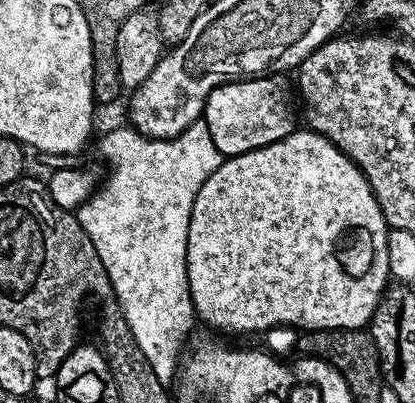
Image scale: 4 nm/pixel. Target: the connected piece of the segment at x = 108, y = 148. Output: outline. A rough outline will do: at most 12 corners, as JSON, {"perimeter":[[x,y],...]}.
{"perimeter":[[203,120],[123,124],[78,207],[152,372],[196,323],[192,204],[224,157]]}

